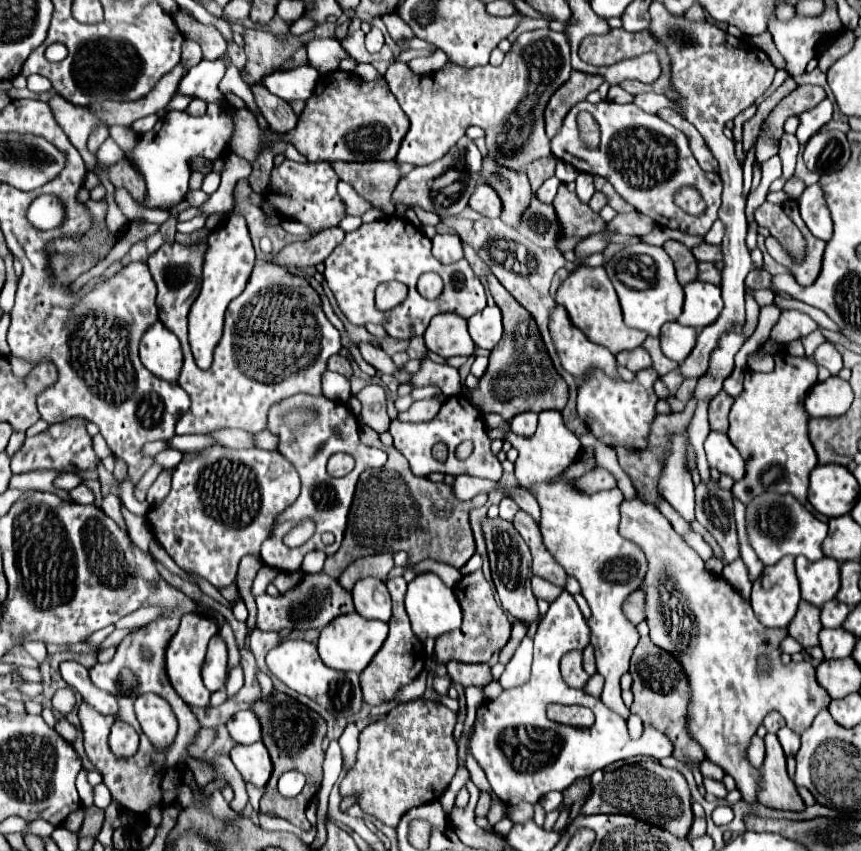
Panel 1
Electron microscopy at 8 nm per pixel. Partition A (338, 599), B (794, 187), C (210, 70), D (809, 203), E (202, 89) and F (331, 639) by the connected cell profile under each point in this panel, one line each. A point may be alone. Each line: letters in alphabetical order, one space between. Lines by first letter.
A
B
C E
D
F

